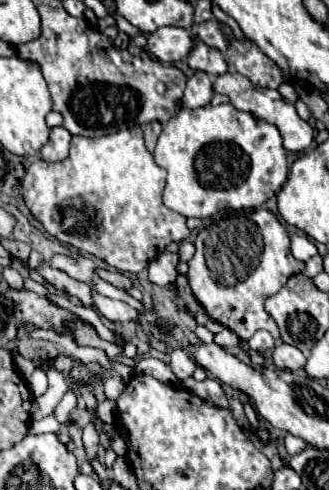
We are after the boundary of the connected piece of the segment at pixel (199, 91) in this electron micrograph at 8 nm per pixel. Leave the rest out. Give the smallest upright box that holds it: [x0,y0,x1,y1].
[183,72,213,108]

